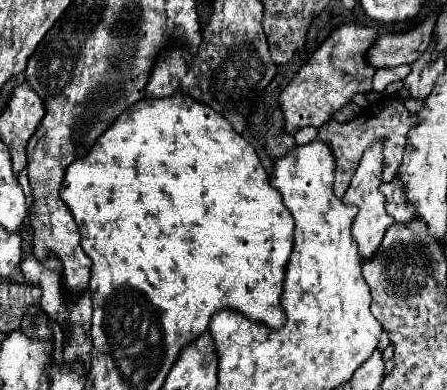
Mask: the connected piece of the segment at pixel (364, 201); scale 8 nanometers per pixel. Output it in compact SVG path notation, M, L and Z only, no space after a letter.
M375 144L375 148L369 148L361 162L359 162L359 168L345 192L345 196L341 198L343 204L353 204L359 208L355 220L353 220L353 226L351 226L351 234L353 234L353 240L357 242L359 246L359 256L363 260L371 260L375 256L375 252L379 250L381 246L381 240L387 232L387 228L395 222L387 212L385 212L385 196L379 192L379 184L381 184L381 168L383 168L383 156L381 156L381 144Z

